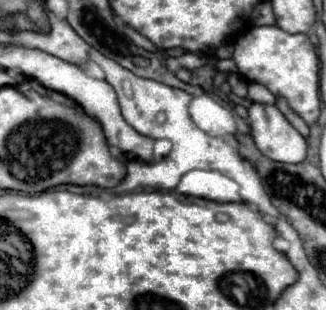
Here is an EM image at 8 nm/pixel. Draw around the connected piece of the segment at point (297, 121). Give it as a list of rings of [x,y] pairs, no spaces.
[[[278,100],[276,106],[278,106],[278,110],[288,118],[288,122],[290,122],[290,124],[292,124],[292,126],[294,126],[294,128],[304,136],[304,138],[308,138],[308,126],[302,122],[302,118],[298,118],[298,116],[296,116],[288,106],[286,106],[286,102],[282,102],[282,100]]]

